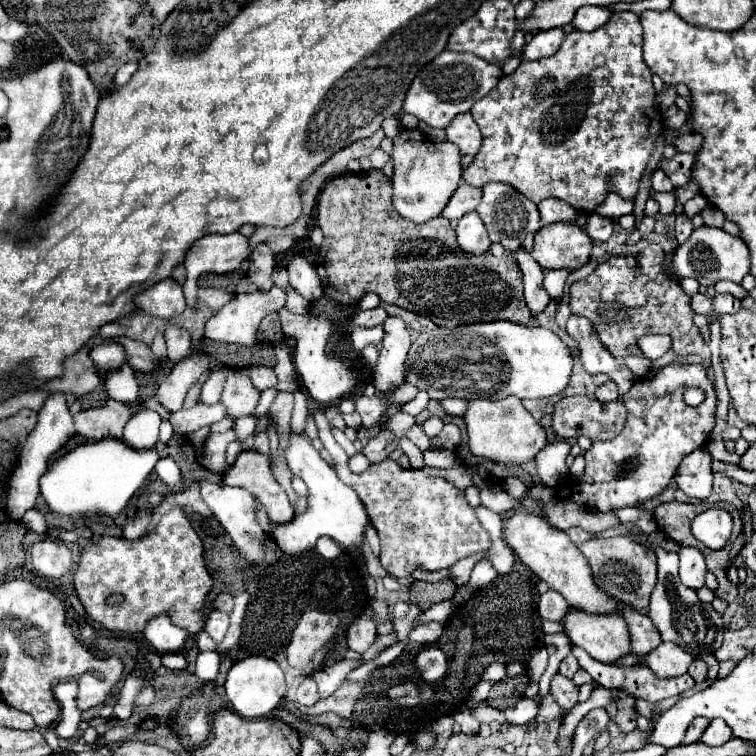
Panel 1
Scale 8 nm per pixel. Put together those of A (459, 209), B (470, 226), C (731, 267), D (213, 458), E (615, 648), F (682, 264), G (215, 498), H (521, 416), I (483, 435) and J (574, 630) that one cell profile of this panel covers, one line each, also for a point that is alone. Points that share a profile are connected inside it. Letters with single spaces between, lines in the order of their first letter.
A
B
C F
D
E J
G
H I

